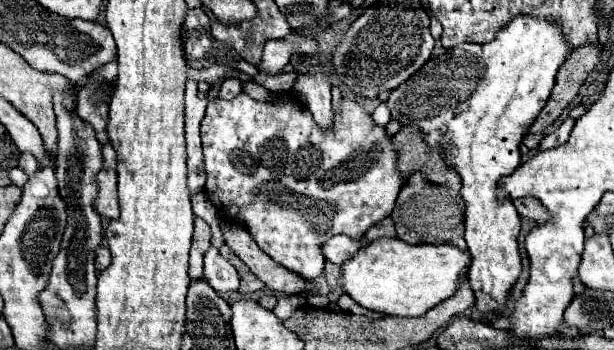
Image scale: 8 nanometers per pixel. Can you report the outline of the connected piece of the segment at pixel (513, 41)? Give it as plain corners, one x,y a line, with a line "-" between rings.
516,16
506,26
502,26
496,38
488,44
462,43
446,50
438,58
430,58
416,74
412,74
388,96
392,118
402,122
404,126
412,124
420,128
428,146
444,148
444,152
448,150
446,158
462,178
460,194
466,202
466,244
472,256
468,280
472,284
472,290
476,292
478,310
486,312
488,318
494,318
494,312
504,306
510,286
520,276
520,216
514,204
508,198
500,196
498,182
520,166
518,146
532,120
550,98
550,92
556,84
556,74
572,52
574,50
568,44
558,20

